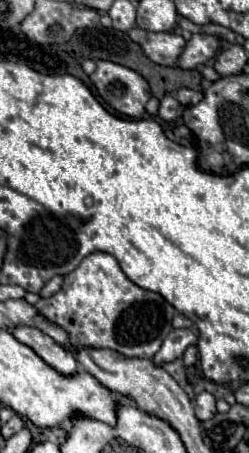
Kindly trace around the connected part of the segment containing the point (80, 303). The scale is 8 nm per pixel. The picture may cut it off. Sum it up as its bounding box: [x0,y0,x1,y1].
[35,252,175,358]

